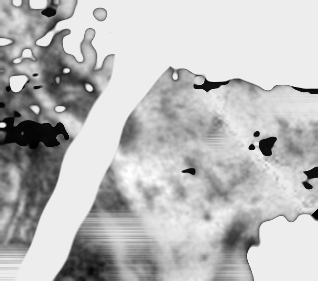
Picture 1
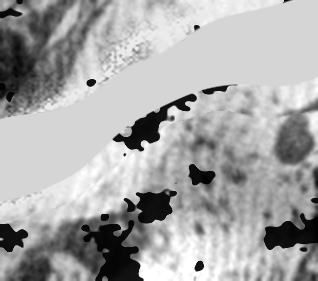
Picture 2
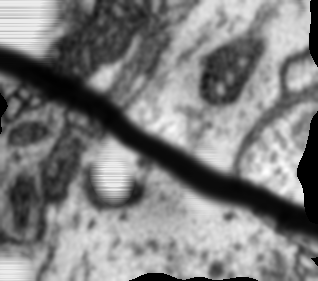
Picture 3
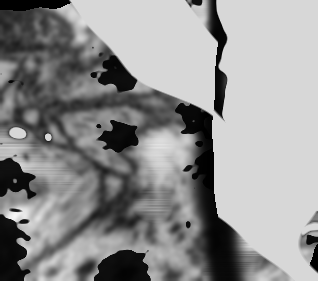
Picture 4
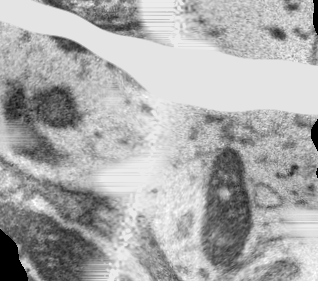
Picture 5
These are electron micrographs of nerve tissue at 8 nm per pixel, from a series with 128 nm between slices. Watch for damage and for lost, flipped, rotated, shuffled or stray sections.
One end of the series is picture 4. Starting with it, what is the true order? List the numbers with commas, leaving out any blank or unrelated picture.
4, 3, 5, 1, 2

